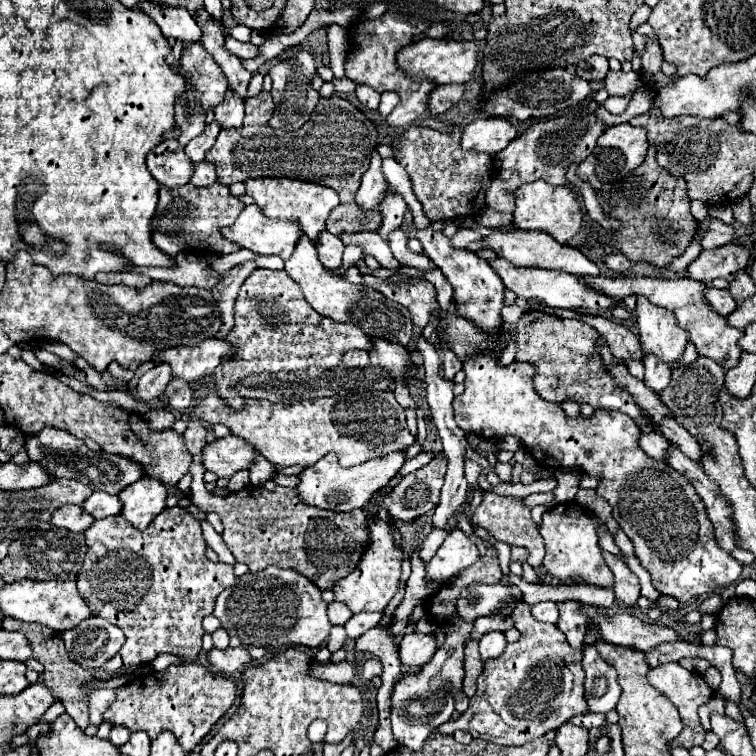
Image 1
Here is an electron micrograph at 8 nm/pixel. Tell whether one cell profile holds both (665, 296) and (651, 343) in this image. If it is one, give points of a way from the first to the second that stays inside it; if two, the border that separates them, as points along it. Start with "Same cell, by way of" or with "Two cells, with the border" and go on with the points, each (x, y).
Two cells, with the border (638, 297), (645, 296), (645, 299), (648, 299), (657, 307), (667, 308), (670, 312), (673, 312), (680, 328), (683, 328), (688, 333), (689, 341)

